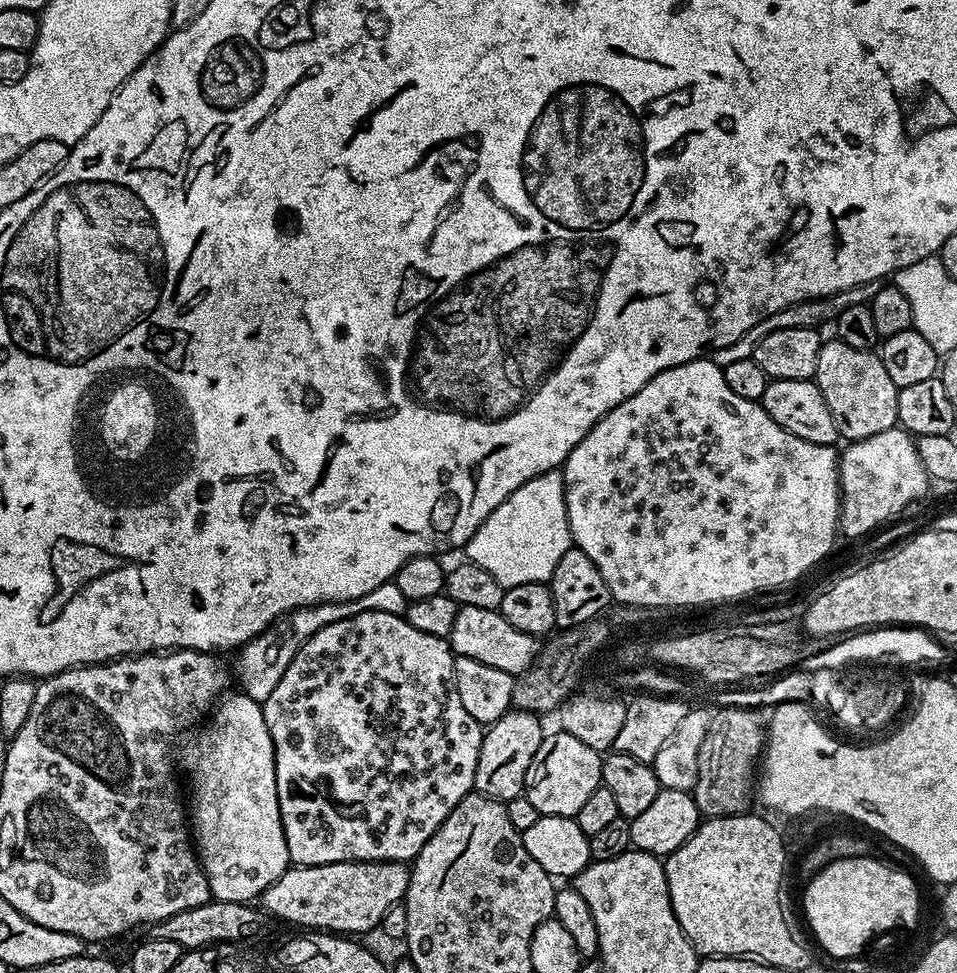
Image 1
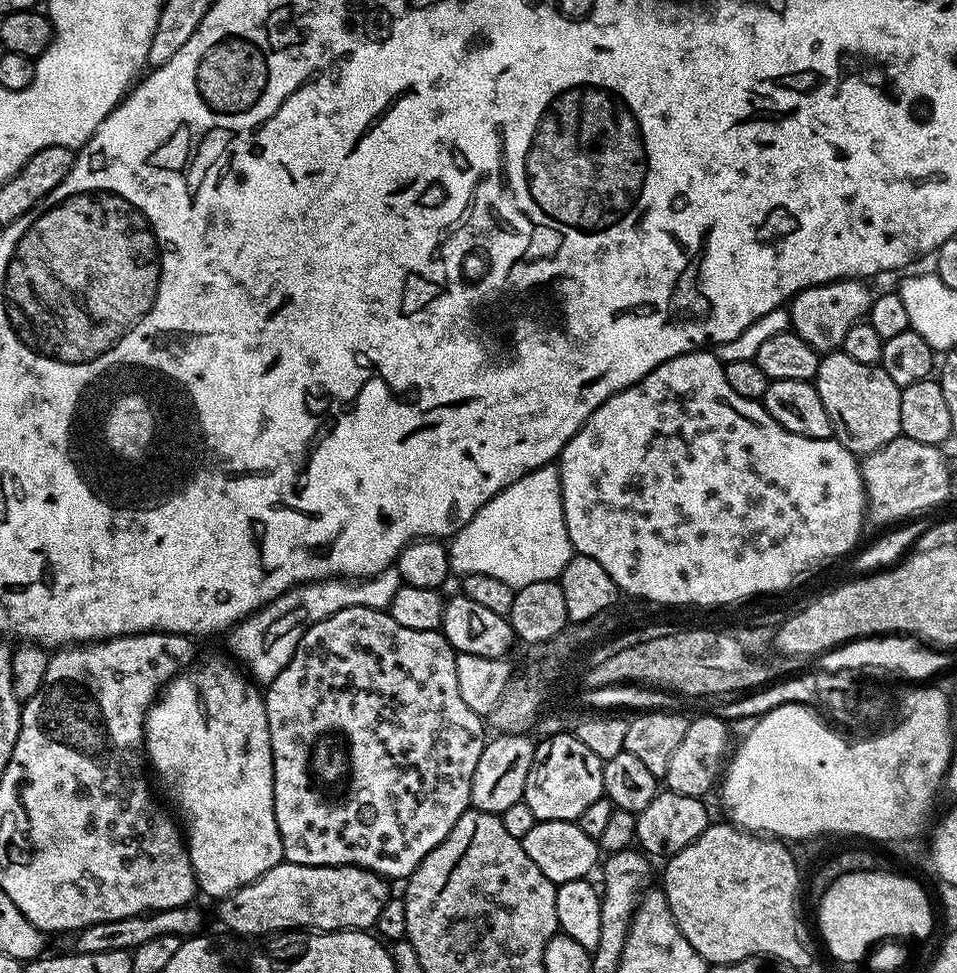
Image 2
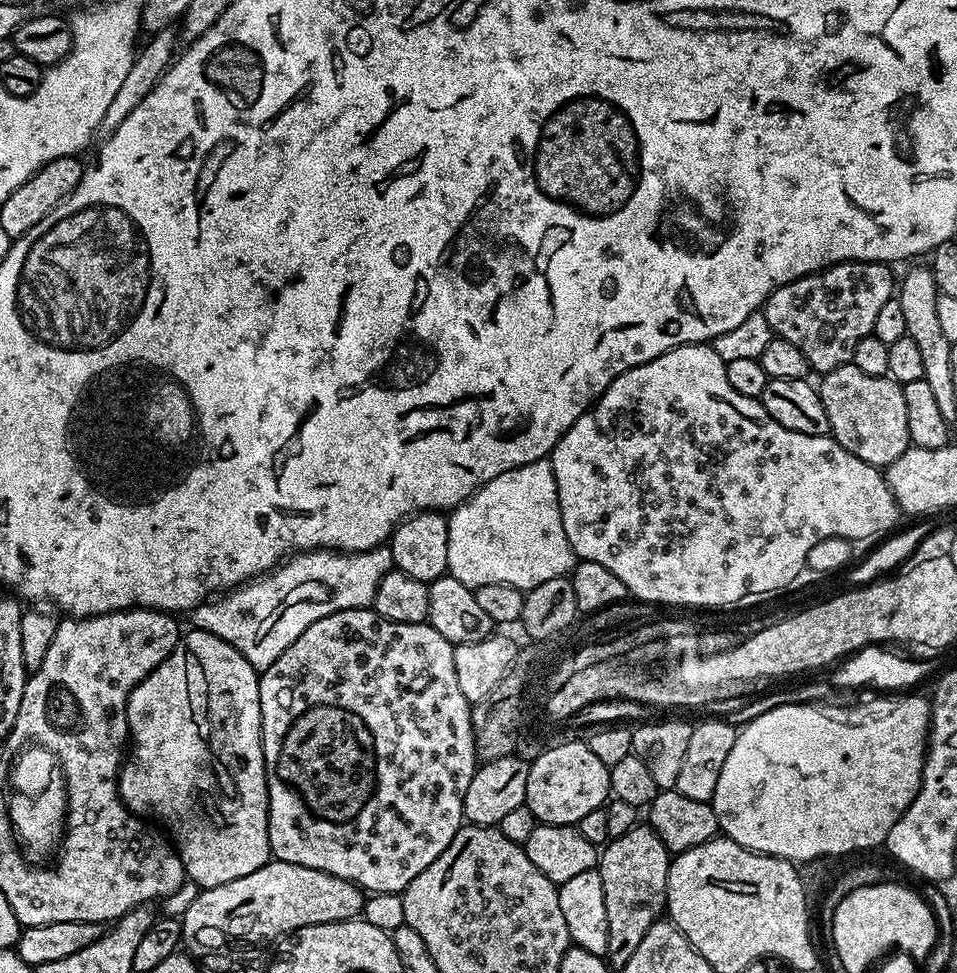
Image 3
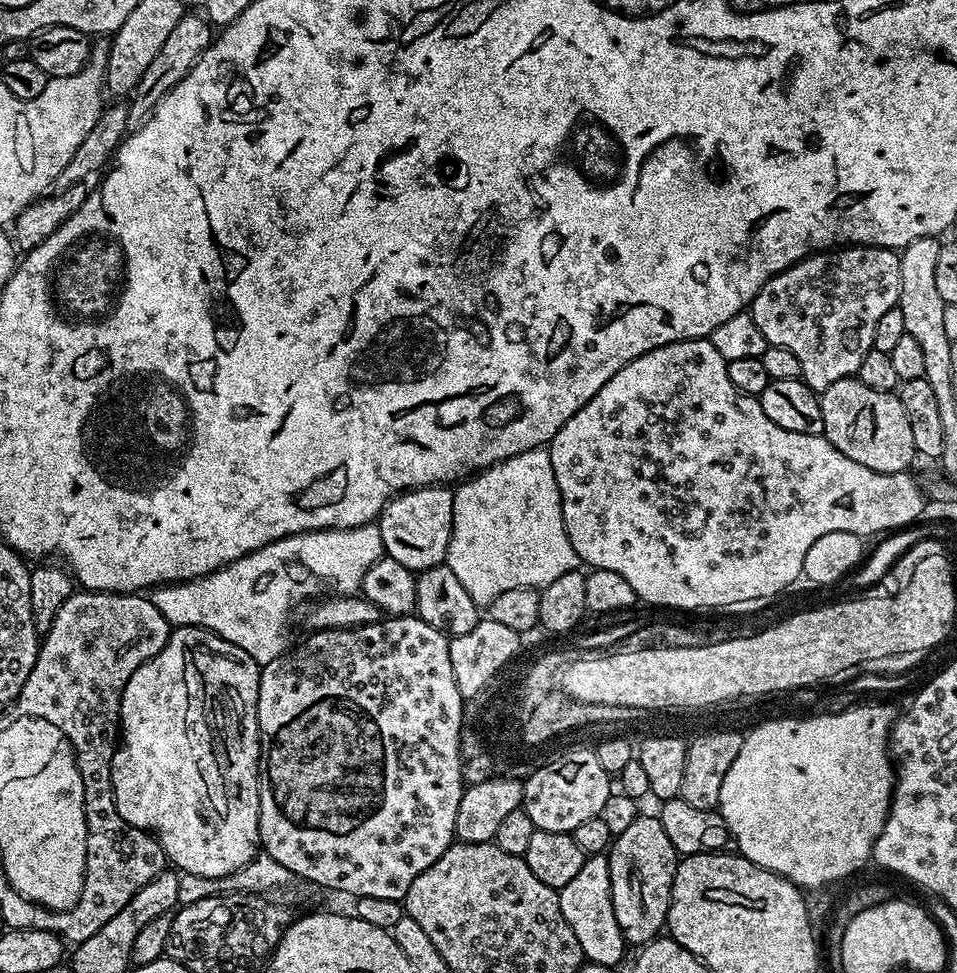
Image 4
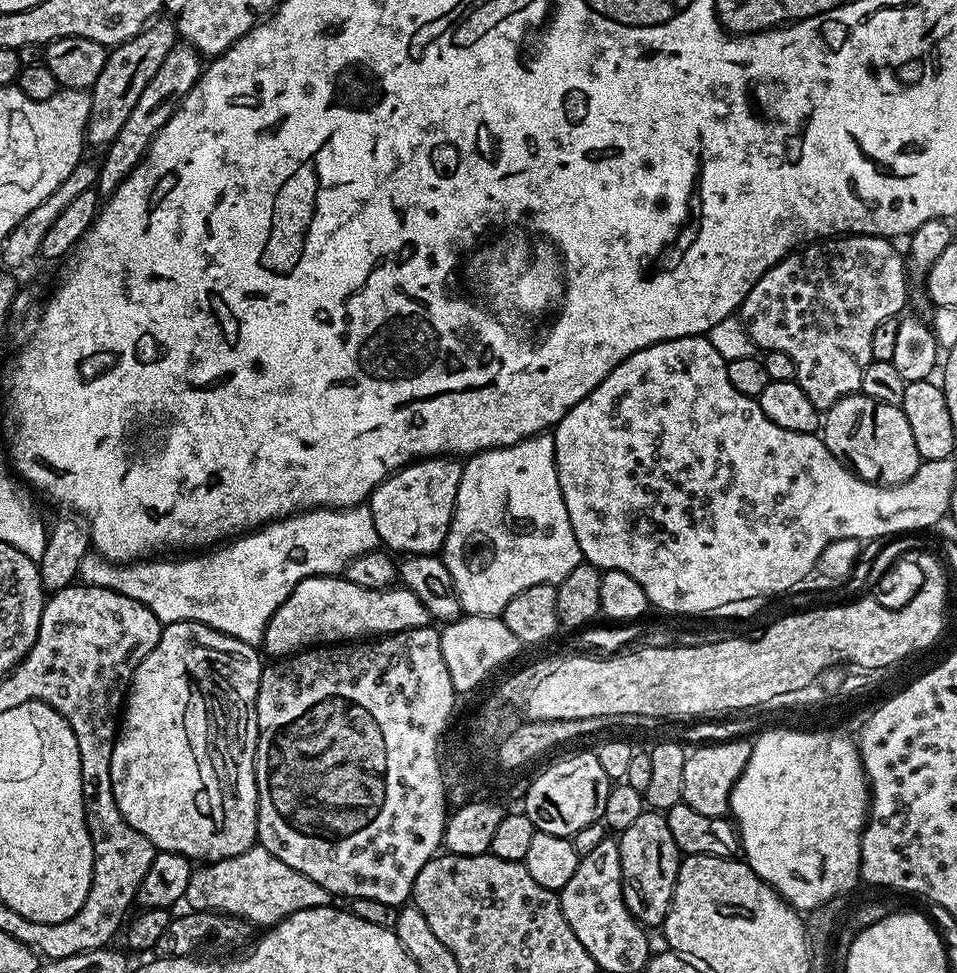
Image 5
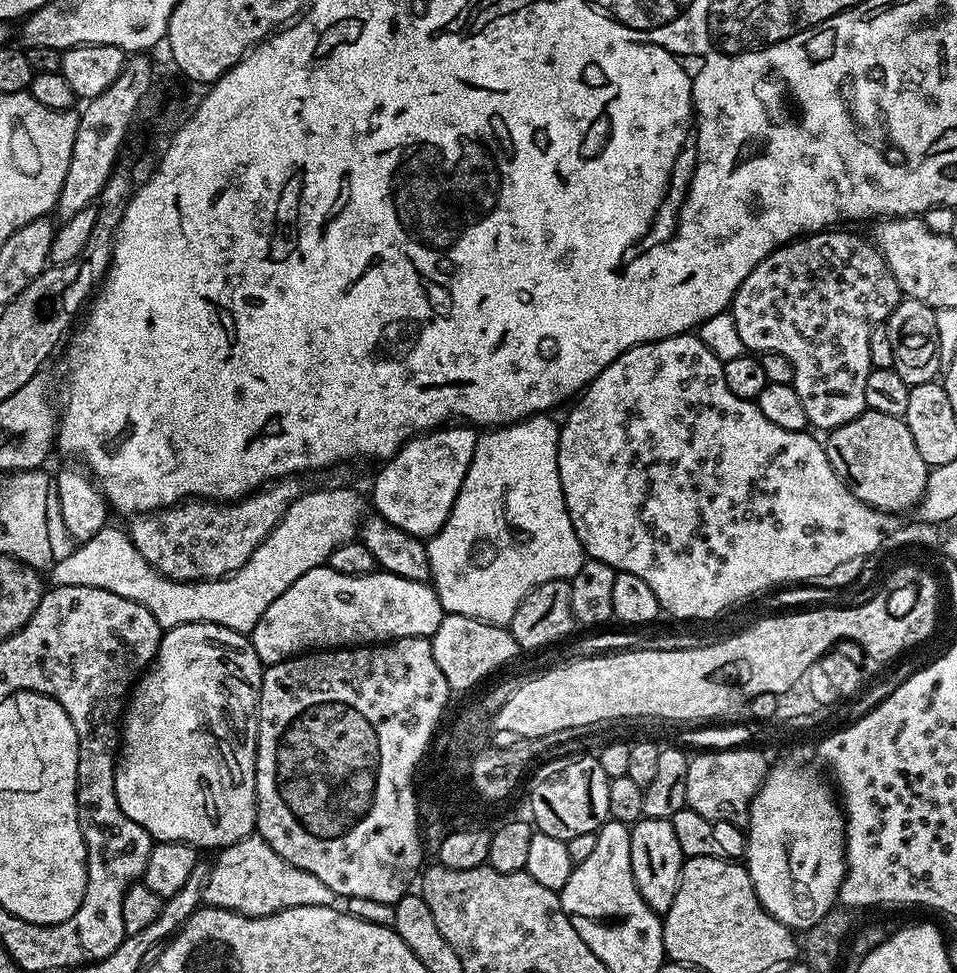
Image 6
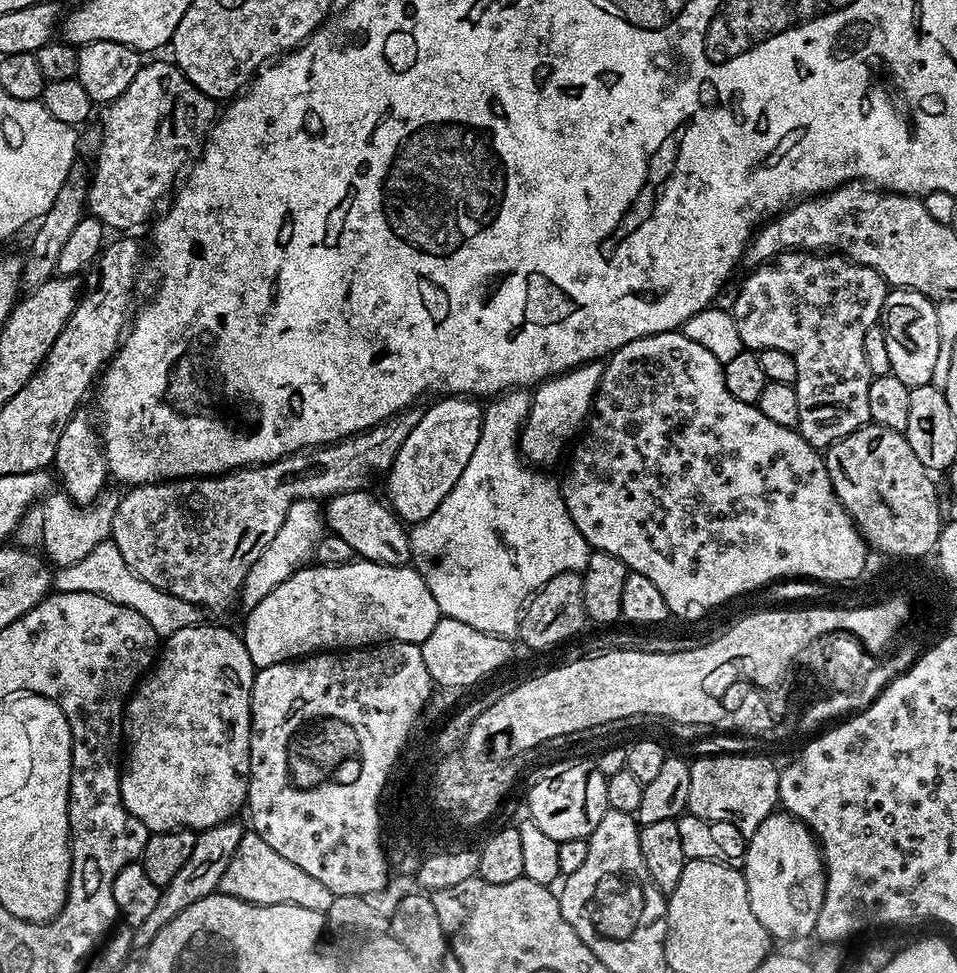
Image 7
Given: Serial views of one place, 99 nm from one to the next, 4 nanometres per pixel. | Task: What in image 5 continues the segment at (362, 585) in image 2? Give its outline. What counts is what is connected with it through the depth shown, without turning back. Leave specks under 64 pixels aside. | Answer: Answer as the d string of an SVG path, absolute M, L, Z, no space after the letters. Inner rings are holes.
M371 507L354 508L313 508L306 512L297 512L294 516L285 516L283 520L274 520L225 543L213 556L196 554L193 560L180 560L175 564L168 558L144 558L139 562L113 562L99 554L89 554L80 563L79 579L94 588L109 588L126 594L142 602L156 617L161 625L193 620L238 638L242 642L256 646L263 641L264 631L278 606L302 582L311 576L334 576L343 573L348 563L367 552L377 551L380 539L378 530L374 530L374 514Z

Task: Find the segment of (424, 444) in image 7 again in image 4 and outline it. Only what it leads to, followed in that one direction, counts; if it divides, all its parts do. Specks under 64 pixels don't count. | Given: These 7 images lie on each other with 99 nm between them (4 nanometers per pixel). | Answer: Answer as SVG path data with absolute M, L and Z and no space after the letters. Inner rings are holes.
M429 486L410 488L393 496L378 517L386 555L417 574L445 563L452 533L453 495L451 487Z

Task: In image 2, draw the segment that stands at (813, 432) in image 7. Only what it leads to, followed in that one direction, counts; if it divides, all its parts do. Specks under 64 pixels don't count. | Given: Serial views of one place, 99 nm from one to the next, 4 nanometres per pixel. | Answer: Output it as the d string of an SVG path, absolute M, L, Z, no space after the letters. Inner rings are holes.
M860 278L835 280L802 290L790 301L791 331L797 332L815 352L827 354L843 349L850 326L861 323L872 307L874 292Z

